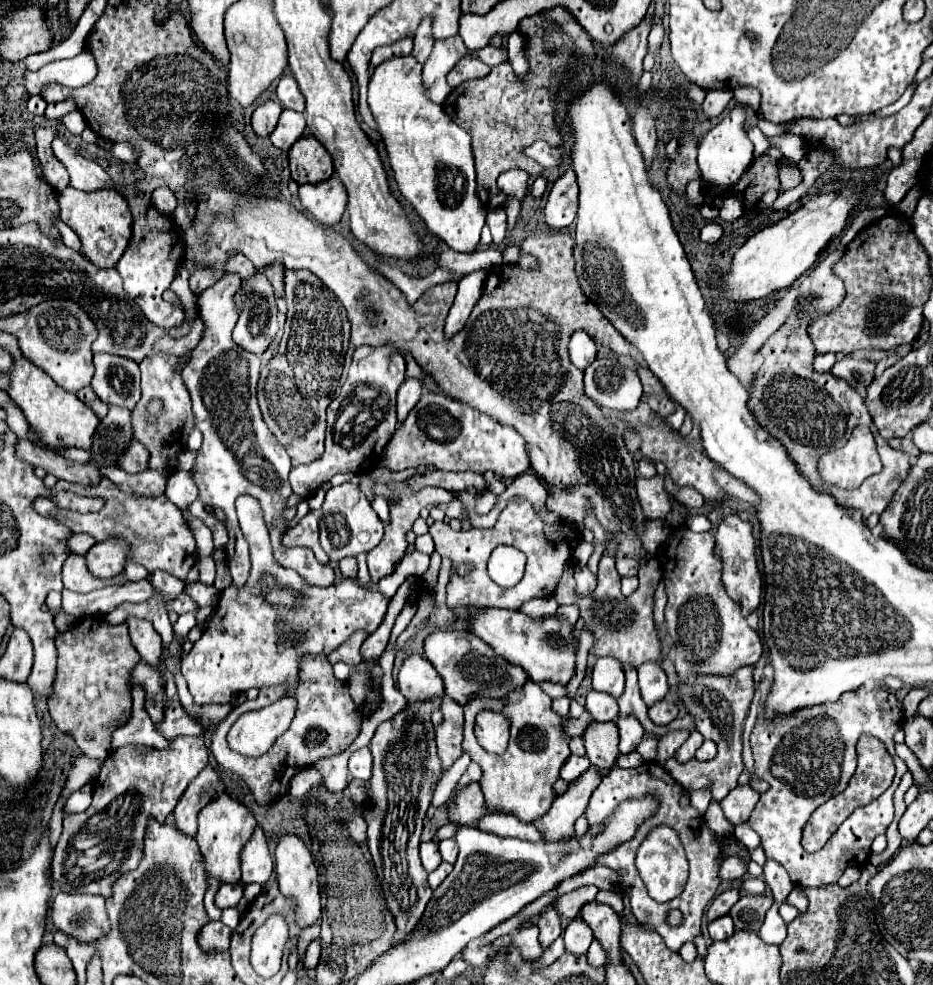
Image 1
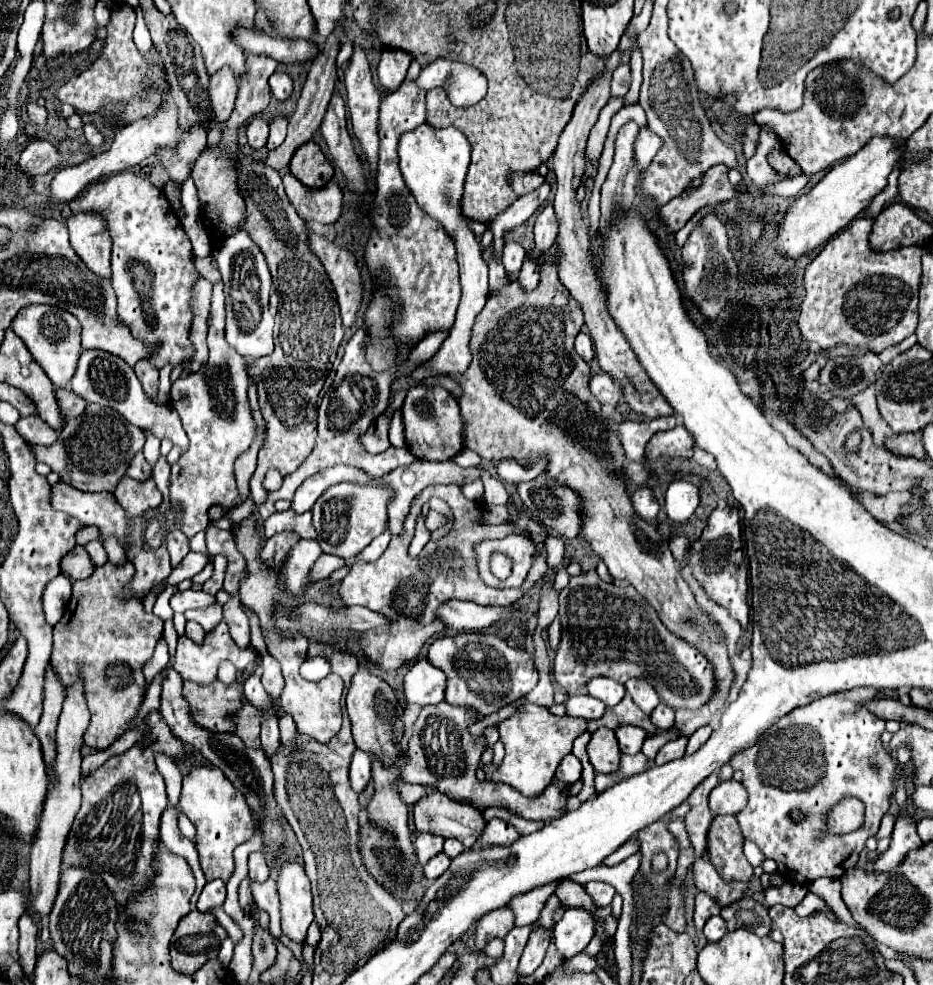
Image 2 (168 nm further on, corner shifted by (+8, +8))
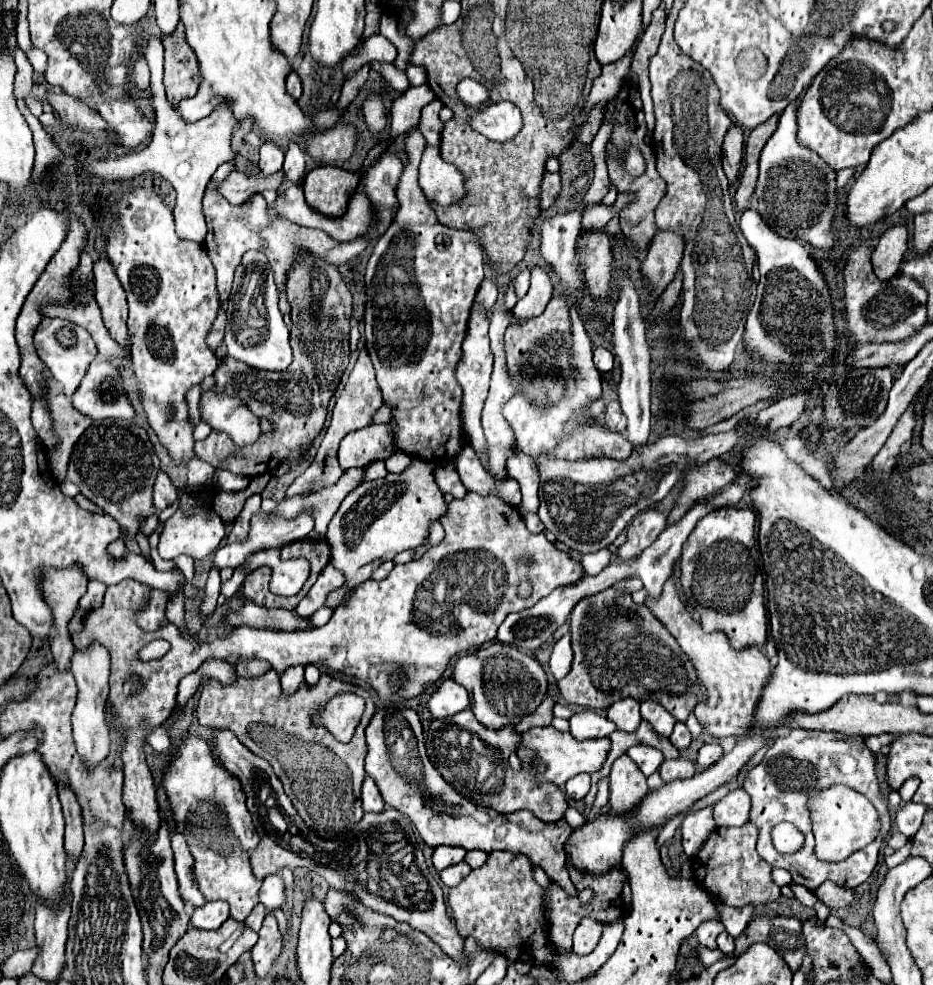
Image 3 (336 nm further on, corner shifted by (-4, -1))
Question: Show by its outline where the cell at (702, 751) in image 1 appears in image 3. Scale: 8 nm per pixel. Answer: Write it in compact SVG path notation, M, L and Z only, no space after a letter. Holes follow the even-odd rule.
M708 743L708 745L702 745L700 751L698 751L698 767L706 769L708 765L712 765L714 761L718 761L718 757L722 757L722 747L718 743Z

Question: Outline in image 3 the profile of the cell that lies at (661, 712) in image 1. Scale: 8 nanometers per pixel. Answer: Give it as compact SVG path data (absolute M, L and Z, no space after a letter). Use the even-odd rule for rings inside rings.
M678 721L678 723L674 725L674 731L672 731L672 735L670 735L670 741L672 741L678 749L686 749L686 747L690 745L690 731L688 731L688 727Z

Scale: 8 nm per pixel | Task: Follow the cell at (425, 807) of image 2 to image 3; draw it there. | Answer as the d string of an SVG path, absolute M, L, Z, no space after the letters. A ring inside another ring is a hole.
M378 709L370 719L370 725L366 727L366 743L366 773L374 777L386 803L410 817L426 845L454 845L464 847L466 851L480 849L486 853L496 849L524 853L532 859L532 863L540 865L546 871L552 883L560 885L572 897L578 895L574 883L570 881L566 857L562 853L562 845L566 843L566 837L572 833L570 825L564 819L560 819L558 823L542 823L530 811L502 815L490 807L474 805L462 795L458 795L428 761L422 723L414 709Z

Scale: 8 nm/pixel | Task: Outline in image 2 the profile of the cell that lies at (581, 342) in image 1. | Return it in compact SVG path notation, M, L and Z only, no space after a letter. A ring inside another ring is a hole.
M580 332L578 336L576 336L576 352L586 360L586 362L590 362L592 358L594 358L594 346L592 346L592 340L590 340L590 336L588 334L584 334L584 332Z

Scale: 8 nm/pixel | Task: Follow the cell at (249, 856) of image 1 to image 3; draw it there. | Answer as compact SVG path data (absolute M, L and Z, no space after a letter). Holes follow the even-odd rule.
M268 875L260 887L260 903L276 909L284 903L284 881L280 875Z

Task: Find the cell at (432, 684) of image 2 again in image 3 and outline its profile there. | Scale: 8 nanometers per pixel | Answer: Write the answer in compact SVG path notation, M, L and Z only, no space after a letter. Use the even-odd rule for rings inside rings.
M454 679L442 681L442 685L430 695L428 709L436 719L450 717L454 713L460 713L468 707L468 693L462 685L458 685Z

